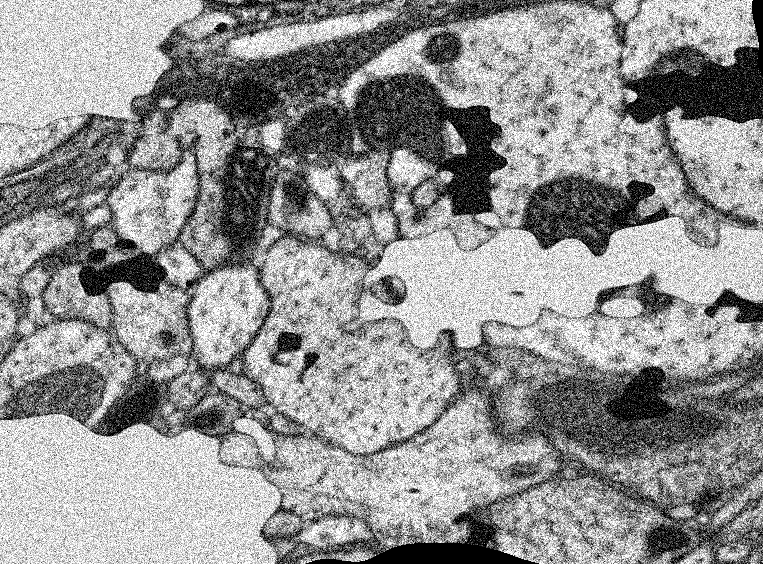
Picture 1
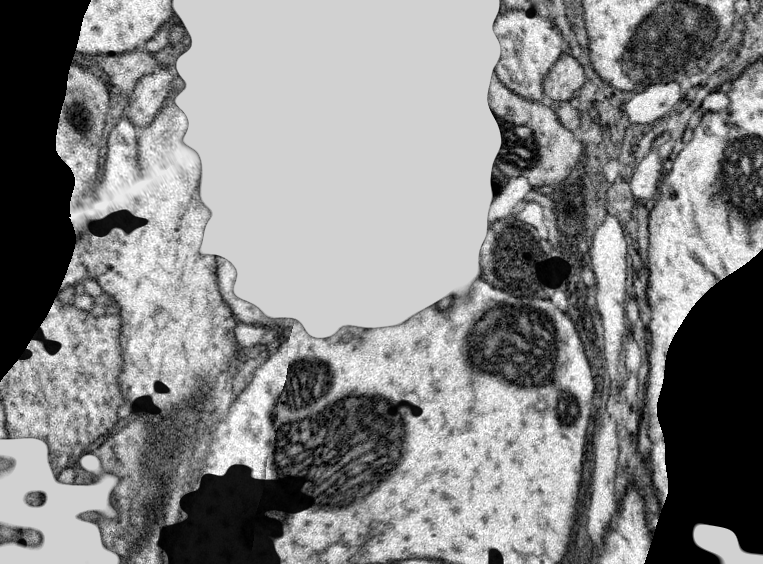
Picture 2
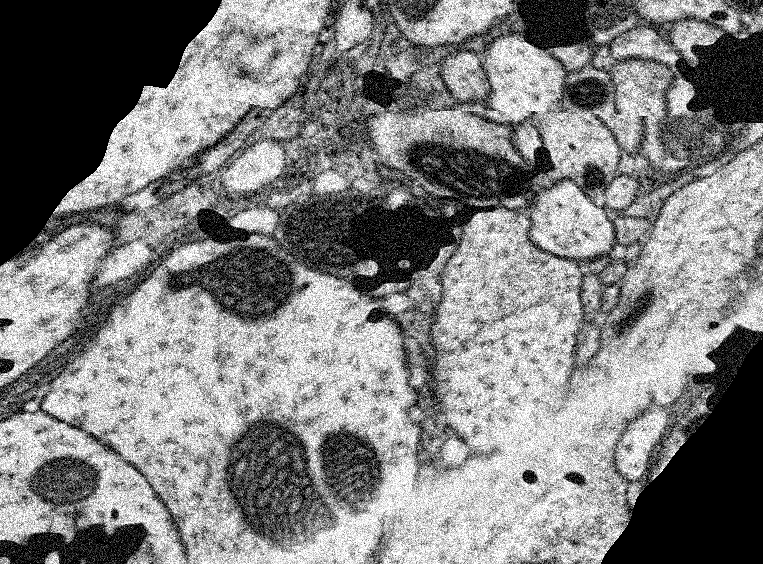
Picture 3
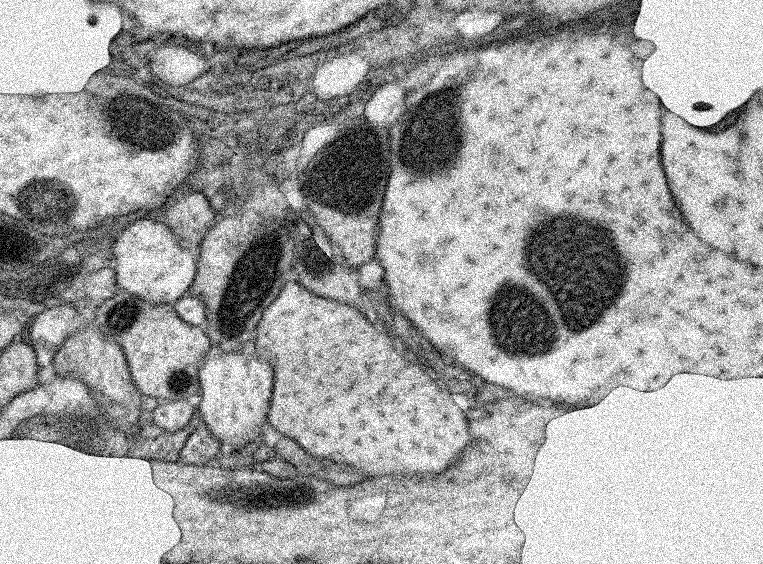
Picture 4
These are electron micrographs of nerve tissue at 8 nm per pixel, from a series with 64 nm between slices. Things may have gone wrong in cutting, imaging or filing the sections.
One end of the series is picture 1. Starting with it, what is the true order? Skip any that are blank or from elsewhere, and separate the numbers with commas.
1, 2, 3, 4

